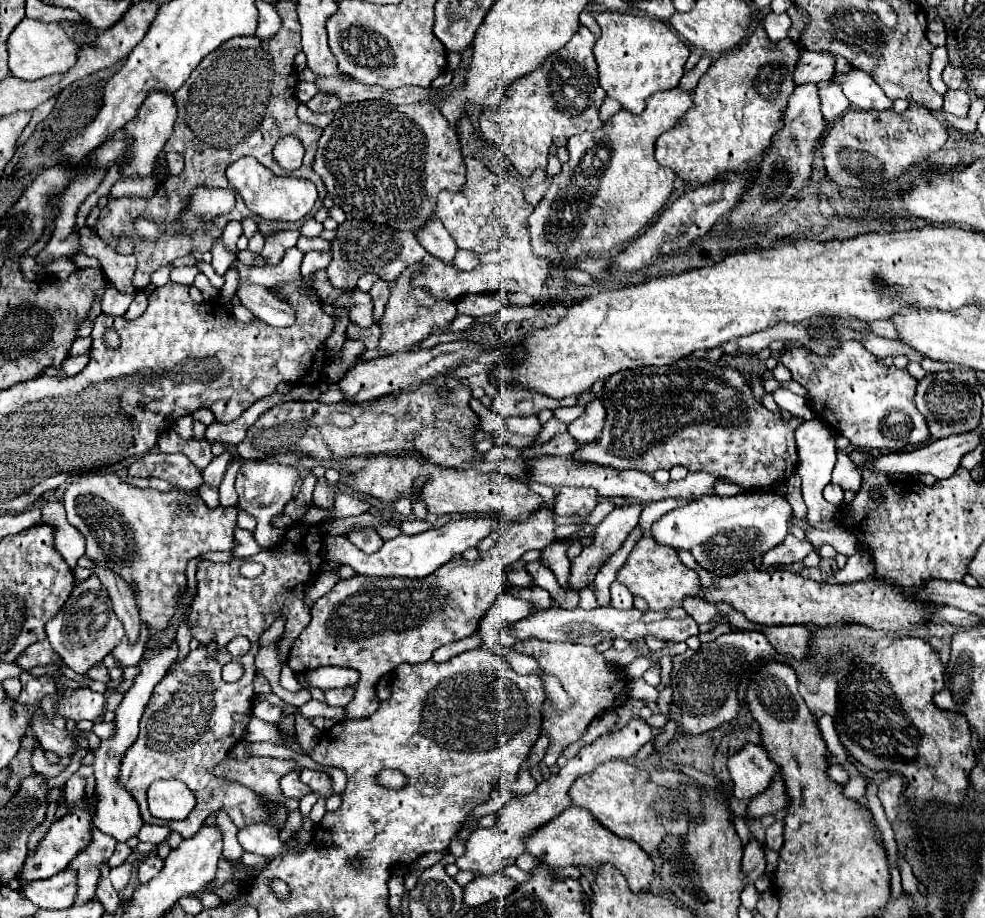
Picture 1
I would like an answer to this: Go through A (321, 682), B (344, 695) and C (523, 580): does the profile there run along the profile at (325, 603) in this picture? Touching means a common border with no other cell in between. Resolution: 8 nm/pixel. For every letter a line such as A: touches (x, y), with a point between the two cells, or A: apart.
A: touches (338, 666)
B: touches (352, 698)
C: touches (507, 567)

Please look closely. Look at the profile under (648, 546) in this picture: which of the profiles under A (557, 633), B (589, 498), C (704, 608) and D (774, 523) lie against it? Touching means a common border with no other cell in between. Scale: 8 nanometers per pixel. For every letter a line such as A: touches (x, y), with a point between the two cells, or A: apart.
A: touches (664, 608)
B: apart
C: touches (687, 595)
D: touches (661, 543)

